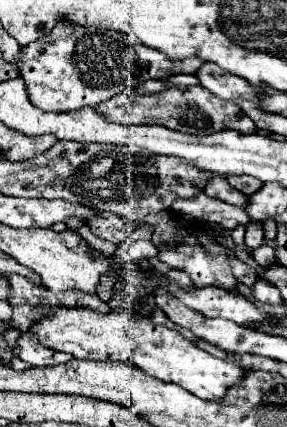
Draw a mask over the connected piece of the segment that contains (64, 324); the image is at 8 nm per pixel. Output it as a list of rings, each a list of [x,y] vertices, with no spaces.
[[[54,308],[52,316],[38,320],[30,332],[34,332],[40,344],[48,348],[68,352],[80,360],[124,362],[128,366],[136,366],[142,372],[162,382],[178,384],[190,394],[208,402],[220,402],[230,382],[240,382],[248,374],[242,366],[214,358],[212,354],[200,350],[178,330],[152,324],[148,316],[126,310],[110,310],[110,314],[98,314],[88,308]]]

